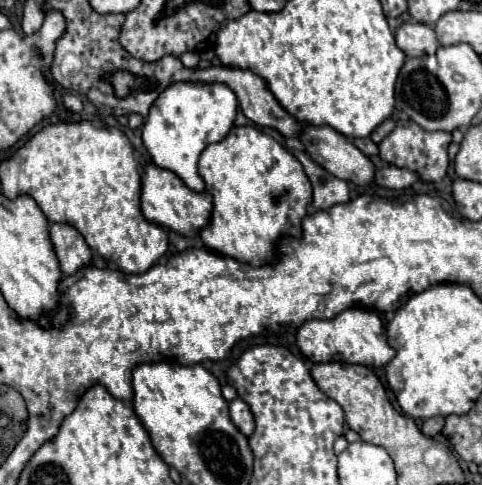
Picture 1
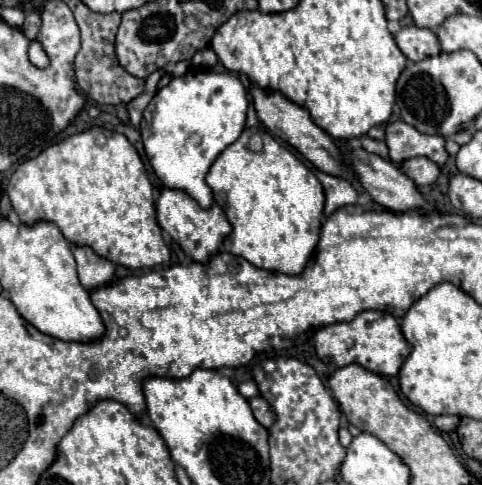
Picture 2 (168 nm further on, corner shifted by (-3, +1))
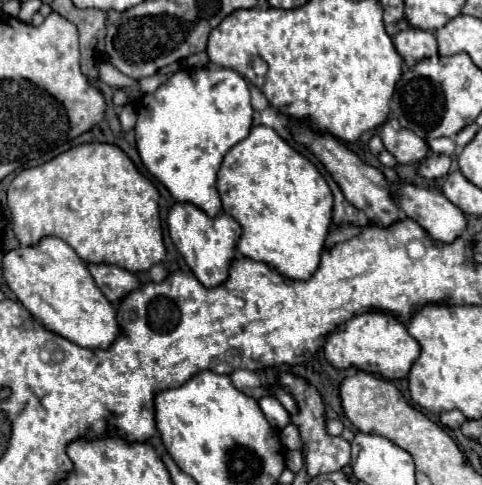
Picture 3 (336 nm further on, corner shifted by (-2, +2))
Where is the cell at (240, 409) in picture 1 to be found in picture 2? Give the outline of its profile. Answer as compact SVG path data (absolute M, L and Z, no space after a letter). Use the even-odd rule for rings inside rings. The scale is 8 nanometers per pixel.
M256 396L256 398L250 398L250 406L252 406L252 412L254 412L256 420L258 420L258 422L260 422L262 426L270 428L270 426L274 424L276 416L274 416L274 412L270 410L268 402L266 402L266 400L262 398L262 396Z

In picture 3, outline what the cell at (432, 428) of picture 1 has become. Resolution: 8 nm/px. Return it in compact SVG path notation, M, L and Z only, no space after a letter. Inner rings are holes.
M447 411L447 413L441 413L441 423L445 425L445 427L449 427L449 429L457 429L457 427L461 427L461 423L463 423L463 413L461 411Z

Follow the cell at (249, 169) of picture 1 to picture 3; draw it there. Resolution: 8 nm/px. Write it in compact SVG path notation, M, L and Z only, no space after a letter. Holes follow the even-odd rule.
M257 125L243 141L227 151L217 173L217 193L221 197L223 211L241 225L237 255L267 263L289 279L309 279L315 273L327 231L331 227L331 189L319 169L285 143L273 129Z

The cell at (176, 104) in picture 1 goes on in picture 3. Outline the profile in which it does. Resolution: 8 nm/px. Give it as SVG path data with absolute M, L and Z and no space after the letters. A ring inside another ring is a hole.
M181 69L155 93L145 95L139 103L135 139L143 165L157 177L173 195L175 201L193 203L209 217L221 211L221 199L215 189L215 179L225 153L239 141L243 141L251 129L253 107L249 103L249 89L243 77L233 69Z

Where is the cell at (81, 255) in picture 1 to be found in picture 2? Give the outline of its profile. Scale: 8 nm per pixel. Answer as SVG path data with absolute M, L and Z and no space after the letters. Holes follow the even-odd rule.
M72 244L72 252L76 258L78 276L84 288L96 290L116 280L116 264L112 264L106 258L100 258L98 254L94 254L92 248Z

